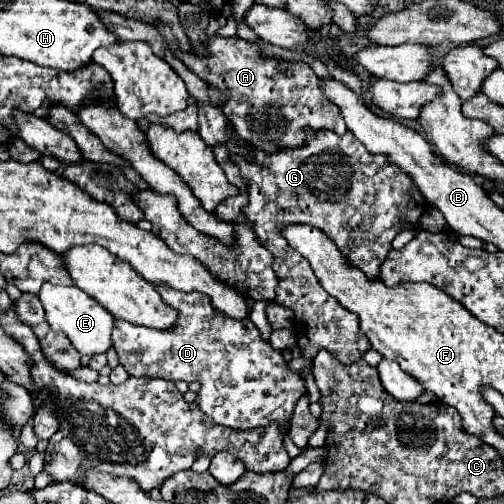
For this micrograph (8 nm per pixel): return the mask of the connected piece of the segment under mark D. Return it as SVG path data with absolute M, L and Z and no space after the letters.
M154 284L154 288L158 290L158 294L162 294L162 300L168 306L174 306L174 310L178 312L178 324L174 324L174 330L150 330L142 326L130 326L128 322L114 324L112 346L118 352L120 364L128 370L130 376L150 376L172 382L200 382L202 388L198 392L196 404L214 422L228 428L250 430L258 426L268 426L270 422L290 422L298 398L306 394L306 382L300 378L298 372L290 370L290 364L284 360L282 350L272 348L270 342L262 338L260 330L250 318L236 320L226 316L212 306L206 294L178 292L170 290L170 286L166 284Z

